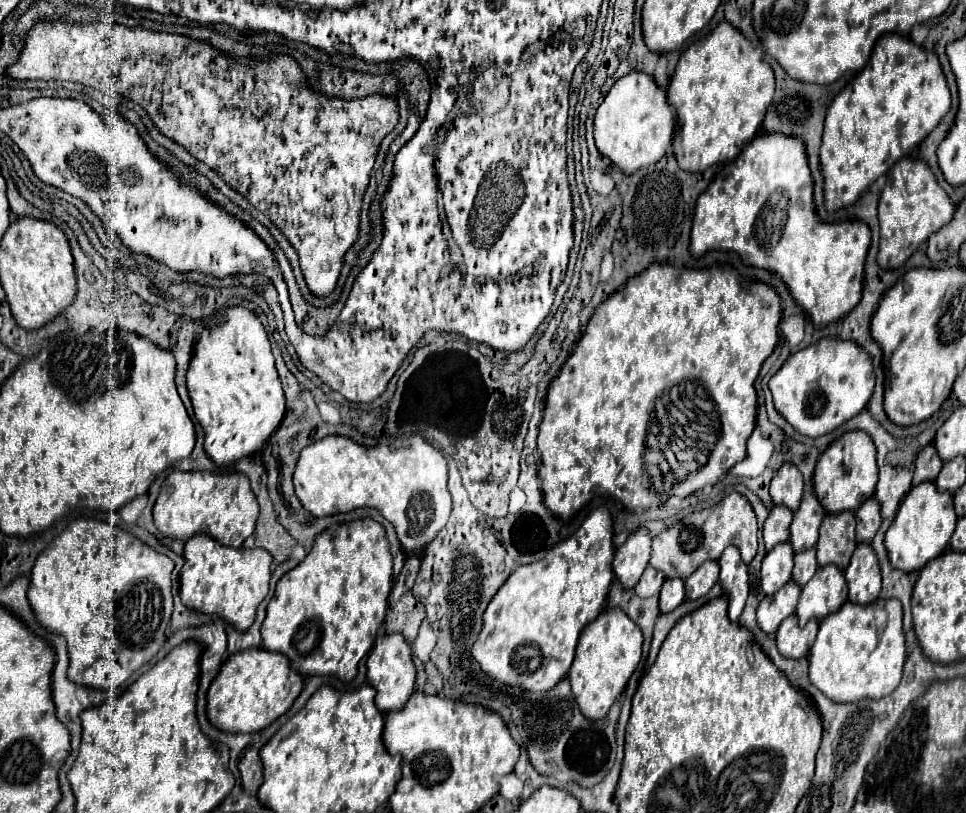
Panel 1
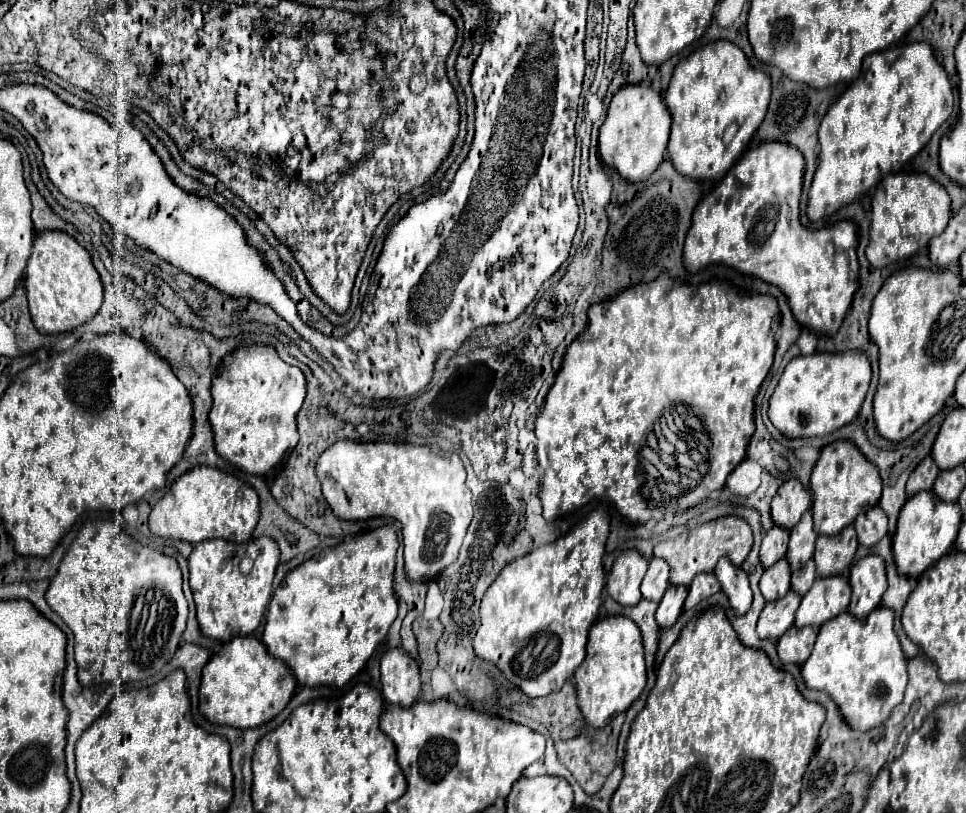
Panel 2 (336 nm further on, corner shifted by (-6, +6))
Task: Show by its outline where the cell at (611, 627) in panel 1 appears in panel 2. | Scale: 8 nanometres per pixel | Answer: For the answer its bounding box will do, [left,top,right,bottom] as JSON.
[574,616,646,728]

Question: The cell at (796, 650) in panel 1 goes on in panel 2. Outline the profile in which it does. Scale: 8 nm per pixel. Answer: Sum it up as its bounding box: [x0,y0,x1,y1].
[778,626,816,666]

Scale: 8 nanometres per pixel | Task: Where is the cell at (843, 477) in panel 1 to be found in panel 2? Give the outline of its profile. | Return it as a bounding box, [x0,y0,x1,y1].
[810,440,882,534]

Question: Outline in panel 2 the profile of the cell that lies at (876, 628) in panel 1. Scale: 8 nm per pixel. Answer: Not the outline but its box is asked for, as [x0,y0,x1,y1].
[802,608,908,732]

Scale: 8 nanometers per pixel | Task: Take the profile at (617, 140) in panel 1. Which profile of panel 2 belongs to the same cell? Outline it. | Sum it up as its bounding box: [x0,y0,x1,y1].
[598,84,672,182]

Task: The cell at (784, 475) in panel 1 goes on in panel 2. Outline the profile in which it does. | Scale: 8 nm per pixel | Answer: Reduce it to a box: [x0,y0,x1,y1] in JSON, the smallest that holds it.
[770,478,810,530]

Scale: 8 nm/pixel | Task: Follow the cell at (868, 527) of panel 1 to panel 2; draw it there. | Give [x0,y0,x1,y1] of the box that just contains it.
[854,506,888,546]

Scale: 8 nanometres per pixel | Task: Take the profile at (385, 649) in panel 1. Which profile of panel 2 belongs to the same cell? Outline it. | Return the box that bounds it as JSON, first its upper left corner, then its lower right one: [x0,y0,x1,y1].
[380,648,420,704]

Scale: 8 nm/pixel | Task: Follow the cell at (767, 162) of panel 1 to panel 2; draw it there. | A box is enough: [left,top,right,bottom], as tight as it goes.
[684,142,858,334]

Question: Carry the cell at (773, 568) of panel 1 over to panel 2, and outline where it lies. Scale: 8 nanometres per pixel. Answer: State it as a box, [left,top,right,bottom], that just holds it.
[760,560,790,600]

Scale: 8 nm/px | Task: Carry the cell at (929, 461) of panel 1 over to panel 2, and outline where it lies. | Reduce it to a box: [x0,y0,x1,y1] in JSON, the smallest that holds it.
[906,456,940,496]

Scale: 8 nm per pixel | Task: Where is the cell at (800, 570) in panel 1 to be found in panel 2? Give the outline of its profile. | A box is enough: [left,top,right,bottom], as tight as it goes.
[792,560,816,596]

